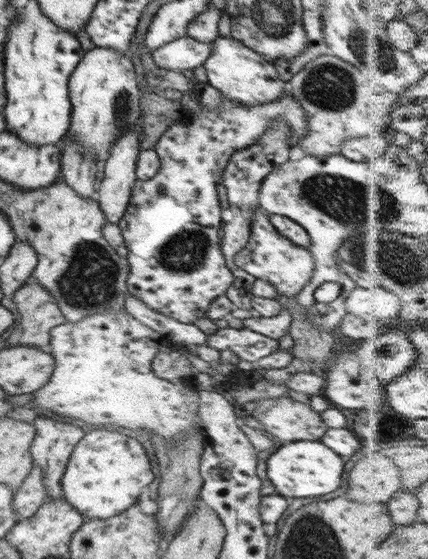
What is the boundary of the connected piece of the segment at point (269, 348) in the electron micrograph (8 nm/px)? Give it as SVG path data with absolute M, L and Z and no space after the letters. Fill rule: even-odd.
M220 328L206 338L206 345L212 349L229 349L244 361L258 361L278 351L278 340L266 337L246 328Z

